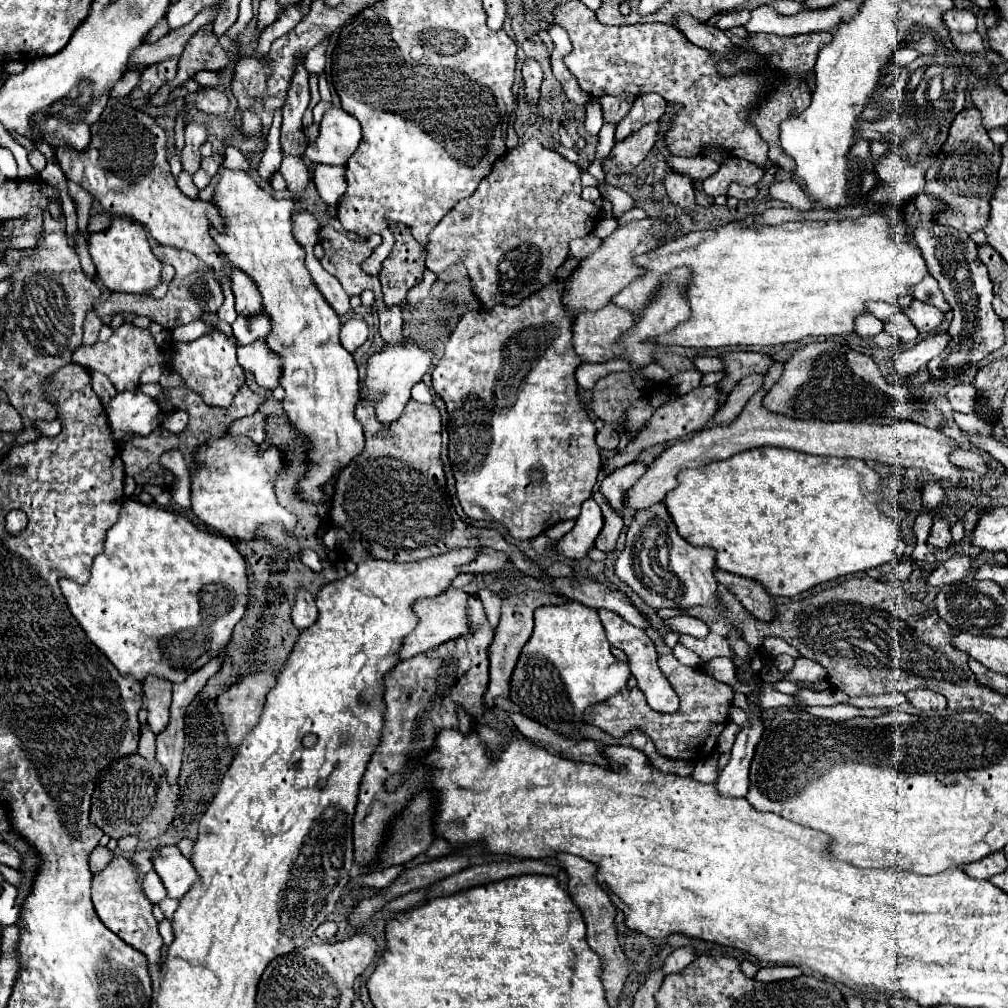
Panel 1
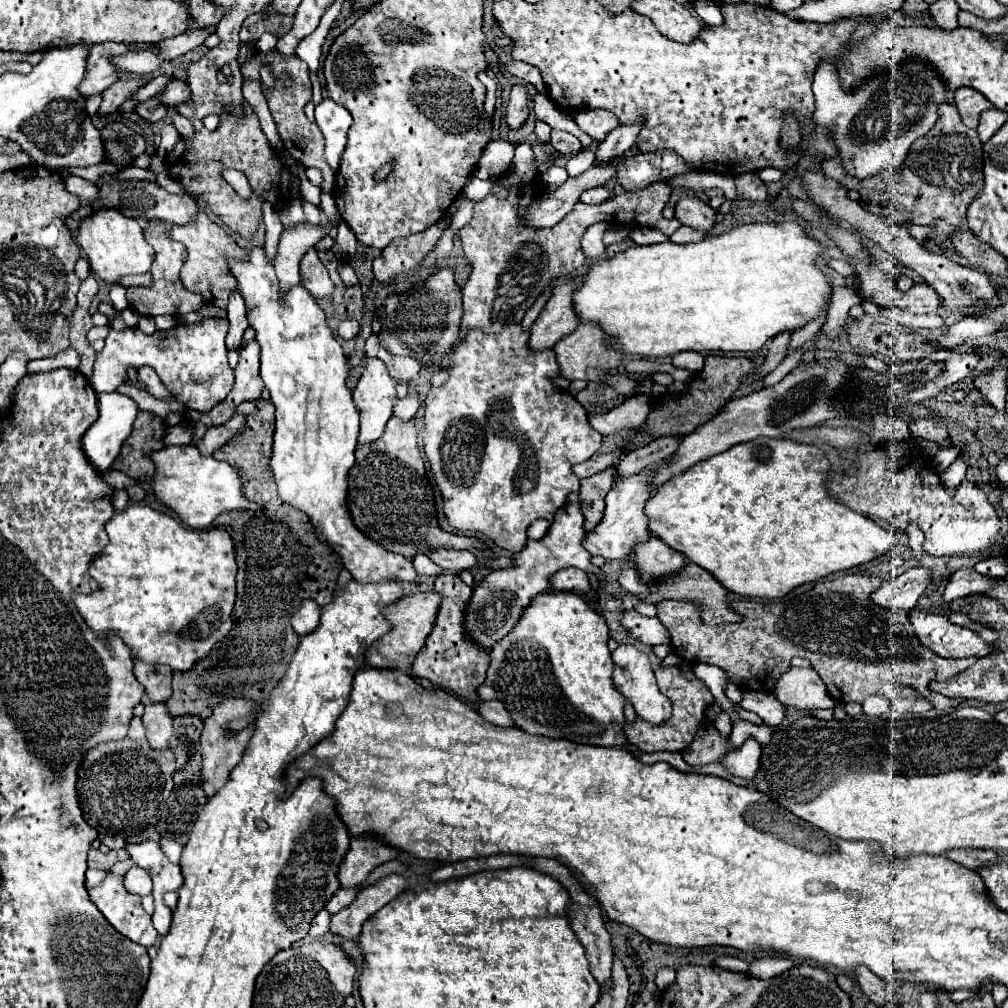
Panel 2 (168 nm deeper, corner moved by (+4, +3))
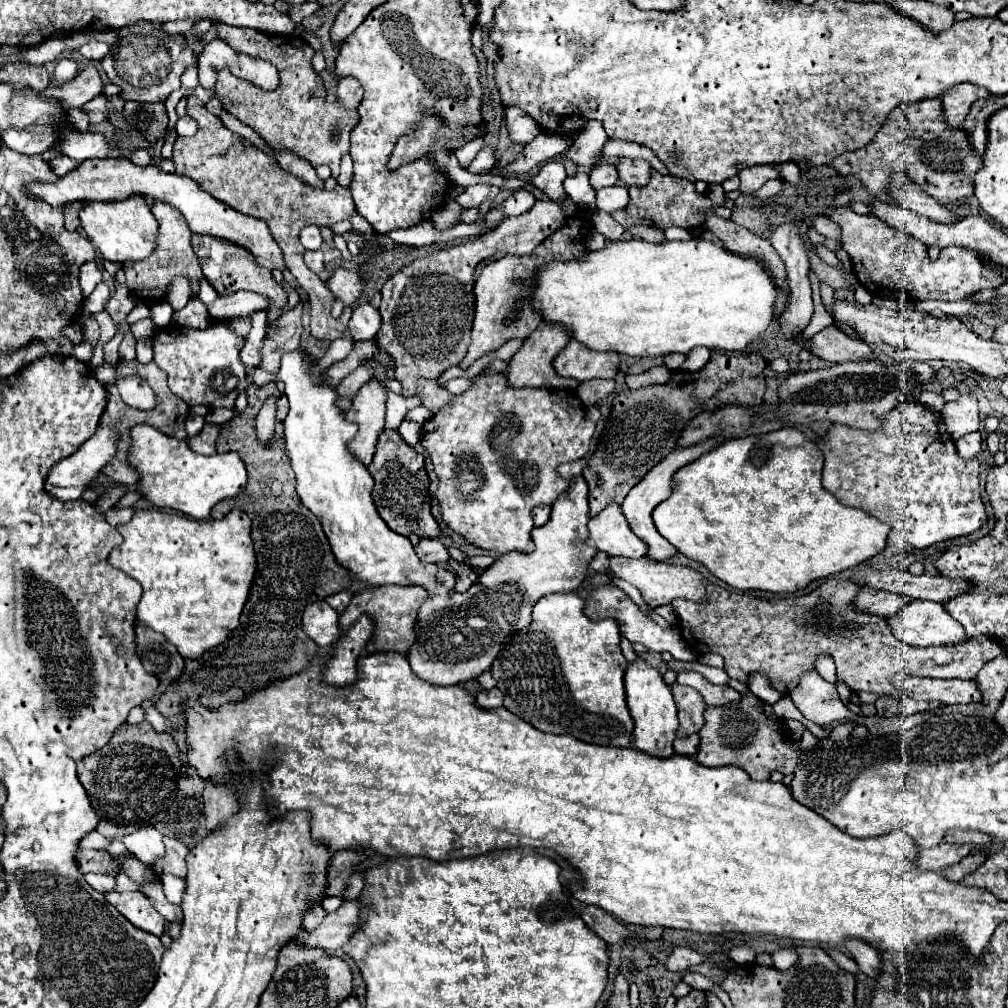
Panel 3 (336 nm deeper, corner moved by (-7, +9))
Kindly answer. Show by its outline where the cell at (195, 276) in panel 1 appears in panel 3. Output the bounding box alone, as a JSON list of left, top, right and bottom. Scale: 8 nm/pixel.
[124,202,202,302]

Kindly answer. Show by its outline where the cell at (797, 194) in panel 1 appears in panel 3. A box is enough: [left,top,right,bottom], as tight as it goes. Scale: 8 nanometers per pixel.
[828,206,1006,300]

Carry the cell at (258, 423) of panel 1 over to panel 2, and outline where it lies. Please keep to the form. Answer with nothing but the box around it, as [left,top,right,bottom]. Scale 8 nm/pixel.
[197,414,245,454]

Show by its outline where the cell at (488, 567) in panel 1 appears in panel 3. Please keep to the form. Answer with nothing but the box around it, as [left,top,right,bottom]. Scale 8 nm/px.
[416,538,450,564]

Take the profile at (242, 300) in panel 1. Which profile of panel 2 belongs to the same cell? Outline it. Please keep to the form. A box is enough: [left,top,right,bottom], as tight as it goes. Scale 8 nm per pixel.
[227,292,247,348]

